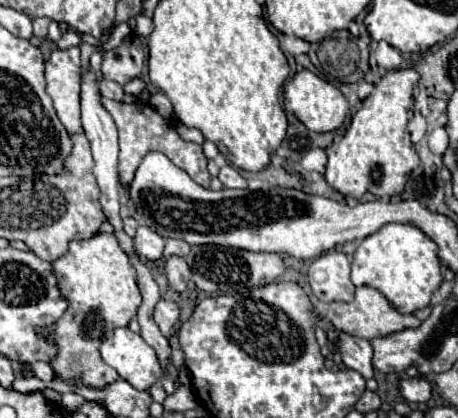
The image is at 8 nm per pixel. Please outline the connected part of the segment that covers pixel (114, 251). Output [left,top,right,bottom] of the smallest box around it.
[48,233,142,389]

